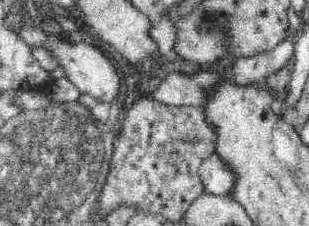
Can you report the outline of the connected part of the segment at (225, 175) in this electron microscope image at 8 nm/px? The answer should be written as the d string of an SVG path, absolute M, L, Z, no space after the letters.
M213 153L205 159L198 169L198 174L205 193L232 198L230 195L235 188L235 173L227 167L227 163L221 159L219 154Z

